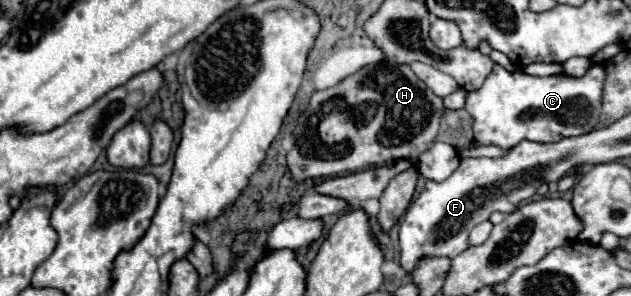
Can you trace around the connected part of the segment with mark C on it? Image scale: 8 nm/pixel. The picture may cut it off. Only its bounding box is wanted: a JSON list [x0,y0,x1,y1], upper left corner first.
[465,64,605,148]

